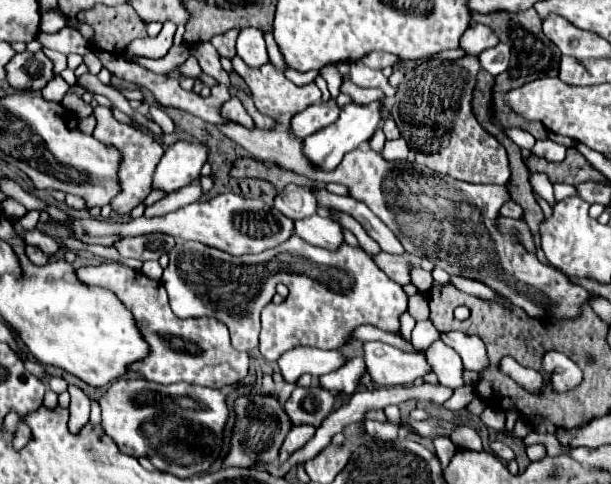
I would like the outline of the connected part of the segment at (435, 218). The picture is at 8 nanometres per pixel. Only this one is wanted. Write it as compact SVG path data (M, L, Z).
M231 122L217 124L217 128L227 138L243 146L255 158L265 160L267 164L293 170L323 184L339 182L347 186L349 194L355 200L365 202L373 210L373 214L379 216L393 230L393 234L399 238L409 254L427 256L433 264L441 262L441 258L449 260L449 274L459 274L485 282L495 292L509 298L515 306L523 308L529 316L543 316L555 310L561 320L575 318L581 312L581 304L585 304L591 296L591 292L587 292L585 288L569 282L565 274L541 264L535 254L527 252L517 242L515 236L501 234L495 228L499 208L503 206L503 202L509 200L509 192L505 186L469 184L453 180L445 174L431 172L427 168L417 170L409 162L387 162L379 152L363 146L349 152L349 156L343 158L337 170L313 170L313 166L309 166L309 162L305 162L305 156L301 154L303 140L295 138L281 125L273 131L259 128L247 130L245 126Z

